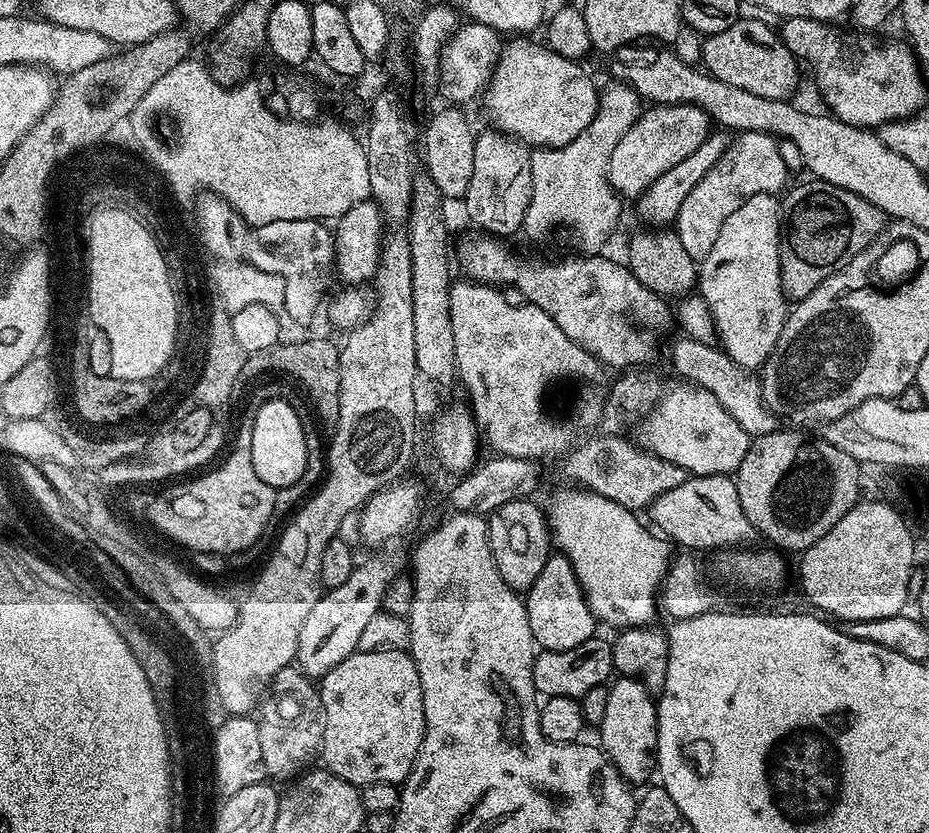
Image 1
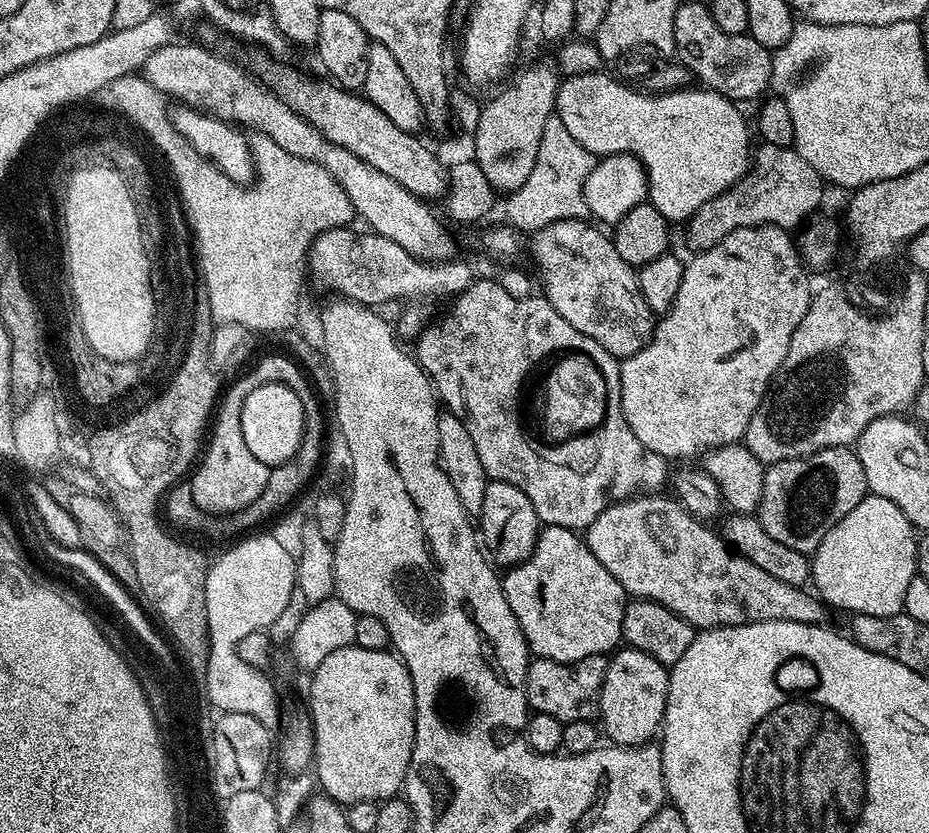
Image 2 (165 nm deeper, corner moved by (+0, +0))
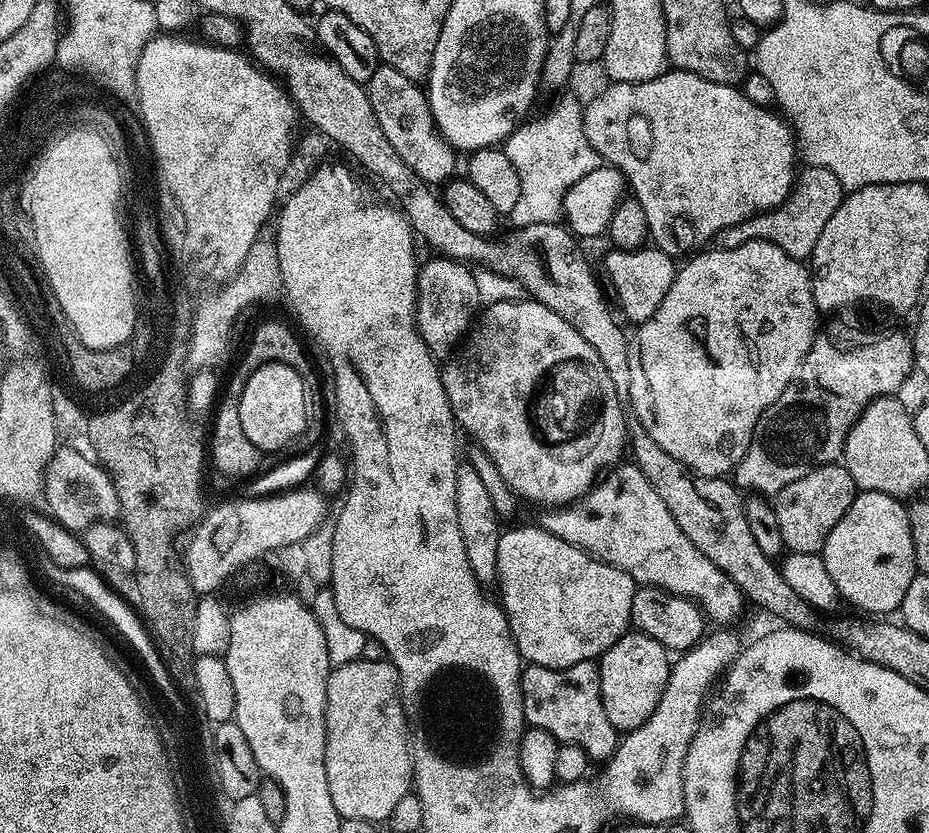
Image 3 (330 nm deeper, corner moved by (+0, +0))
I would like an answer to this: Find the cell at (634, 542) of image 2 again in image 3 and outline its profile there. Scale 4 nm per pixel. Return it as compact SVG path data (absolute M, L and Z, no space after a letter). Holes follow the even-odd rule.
M617 463L579 499L544 510L548 512L541 514L539 527L589 552L595 560L630 574L637 585L662 588L675 596L695 600L709 621L717 620L720 626L731 625L728 623L738 619L740 611L746 608L744 595L729 576L722 574L682 534L678 522L674 522L674 514L666 510L666 502L646 482L646 474L635 463L624 463Z

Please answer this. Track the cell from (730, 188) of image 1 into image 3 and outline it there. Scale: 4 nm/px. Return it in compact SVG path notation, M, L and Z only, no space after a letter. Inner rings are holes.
M805 167L799 173L798 179L787 200L784 200L776 208L761 216L751 216L750 219L735 224L720 231L718 237L719 247L737 248L746 242L761 240L778 246L778 250L786 250L790 258L807 261L812 255L814 245L818 243L818 237L822 235L822 229L826 222L830 222L834 210L844 201L846 190L825 168Z

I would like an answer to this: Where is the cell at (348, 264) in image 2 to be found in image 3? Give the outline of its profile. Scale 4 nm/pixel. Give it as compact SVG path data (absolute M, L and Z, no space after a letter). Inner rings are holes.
M438 256L425 267L419 269L417 277L418 308L421 313L417 315L417 328L420 337L426 342L433 357L437 361L447 361L459 347L463 338L468 334L480 308L480 295L475 273L463 261L451 260L449 257Z

